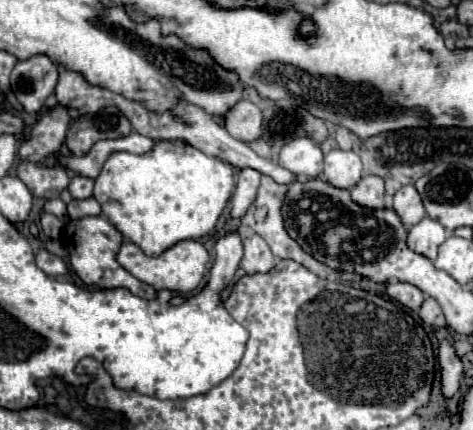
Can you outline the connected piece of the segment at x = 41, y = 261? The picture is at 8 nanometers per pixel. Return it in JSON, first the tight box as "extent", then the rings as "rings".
{"extent":[36,248,68,276],"rings":[[[44,248],[36,254],[36,266],[42,272],[46,272],[48,276],[62,276],[68,270],[66,264],[64,264],[64,260],[60,256],[56,256],[56,254],[52,254],[52,252],[44,250]]]}

